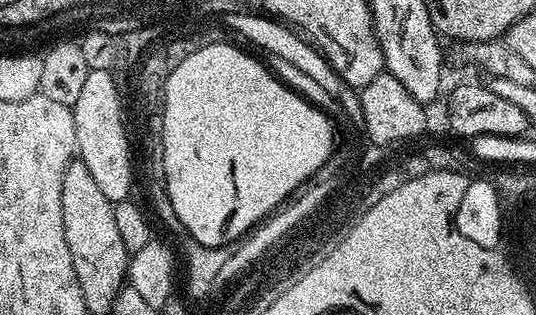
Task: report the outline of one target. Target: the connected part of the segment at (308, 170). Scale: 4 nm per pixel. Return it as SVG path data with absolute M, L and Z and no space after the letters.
M224 48L201 50L201 55L198 58L189 58L185 62L185 66L180 66L178 75L171 78L169 86L170 112L167 116L163 116L162 122L165 187L170 194L171 204L175 208L175 216L179 216L181 221L181 230L188 237L199 240L199 244L204 246L229 246L236 243L242 236L248 235L258 223L268 219L286 201L284 198L293 189L296 191L298 188L303 187L313 174L328 161L335 150L333 130L329 127L328 122L330 119L312 102L302 98L296 90L274 78L264 63L254 60L251 56L235 56L235 51Z

